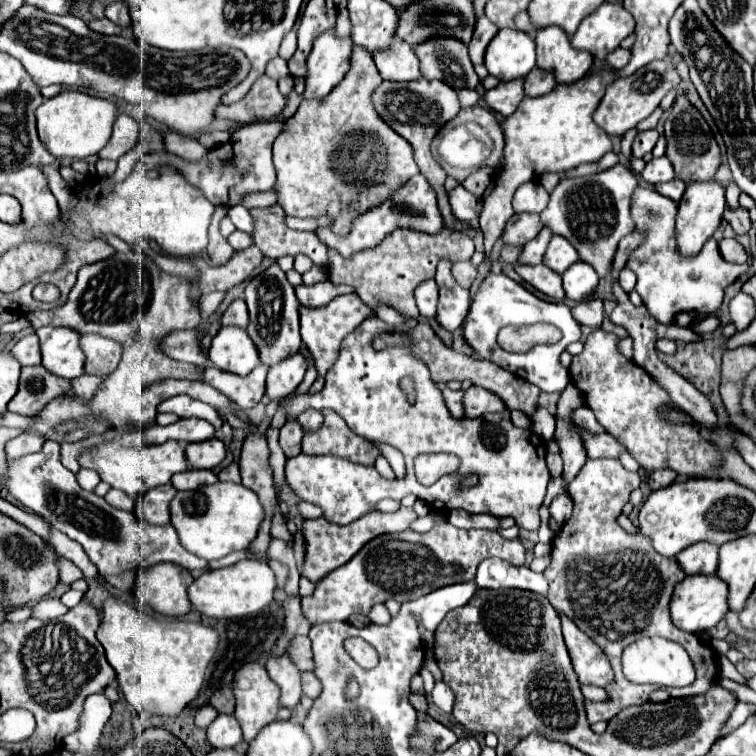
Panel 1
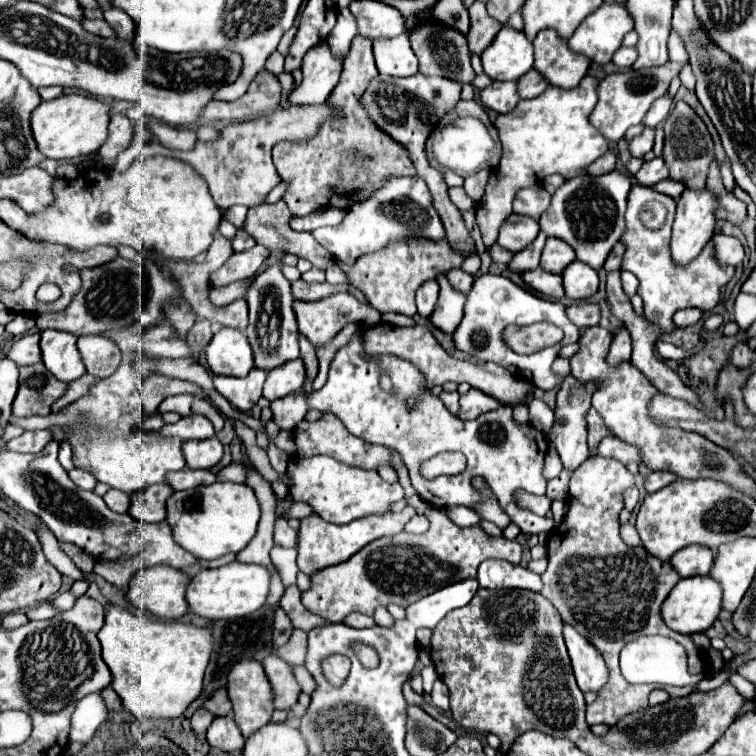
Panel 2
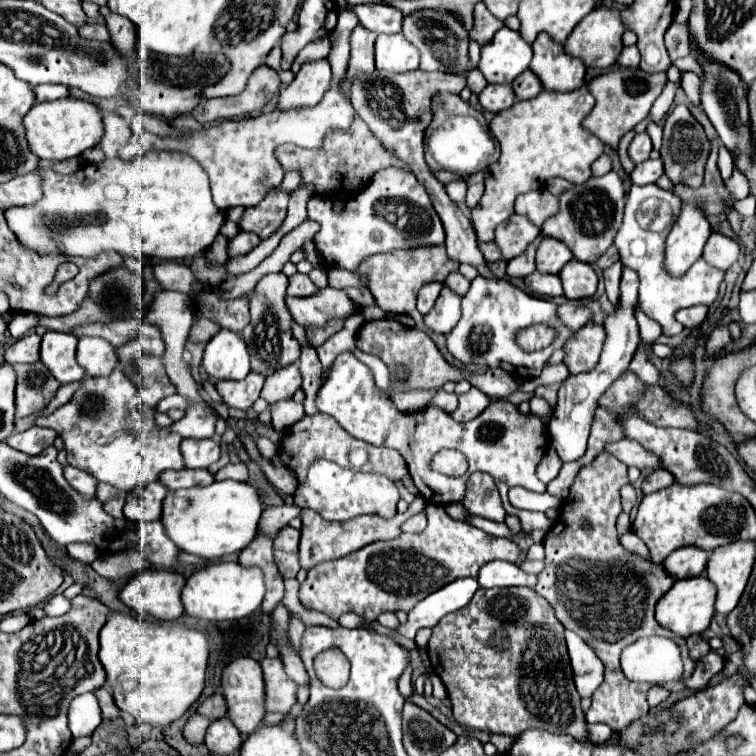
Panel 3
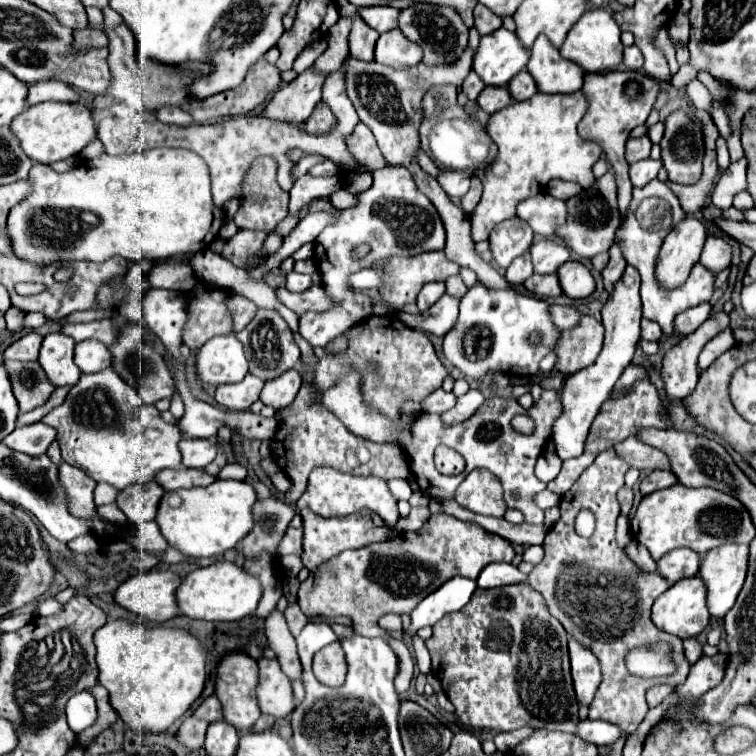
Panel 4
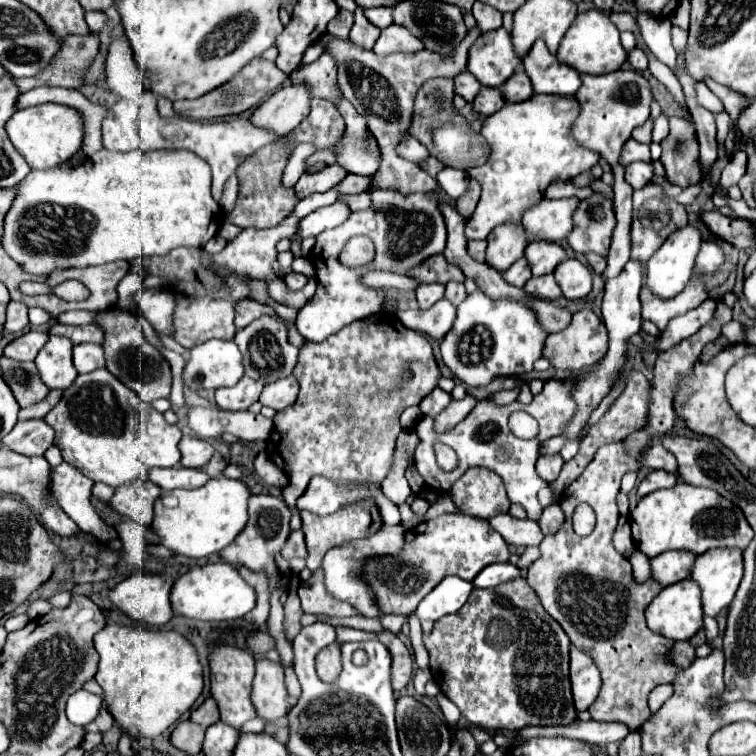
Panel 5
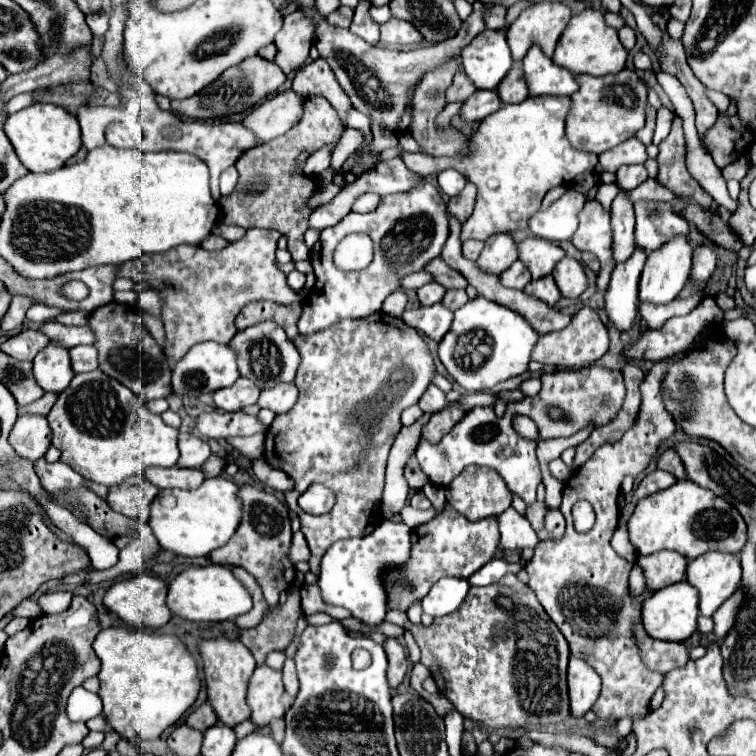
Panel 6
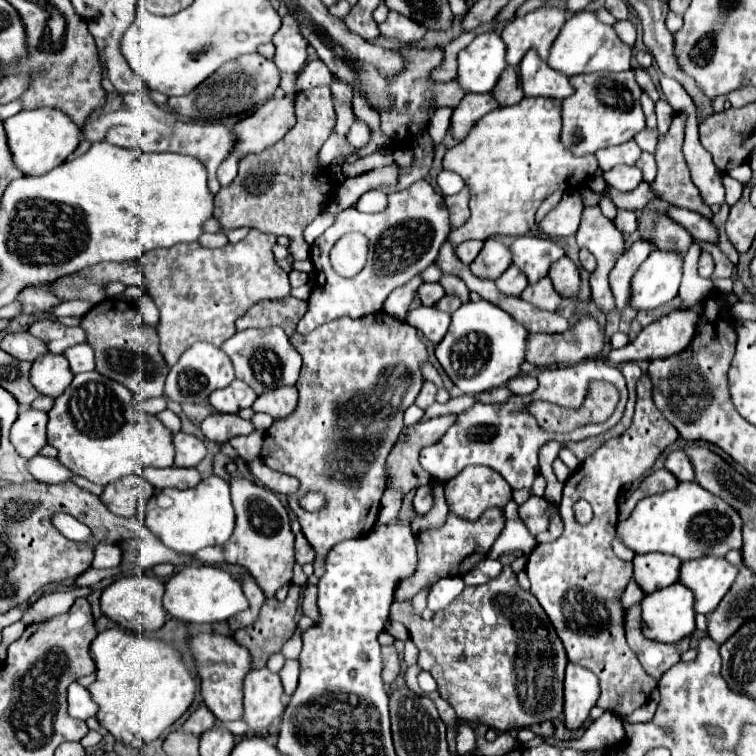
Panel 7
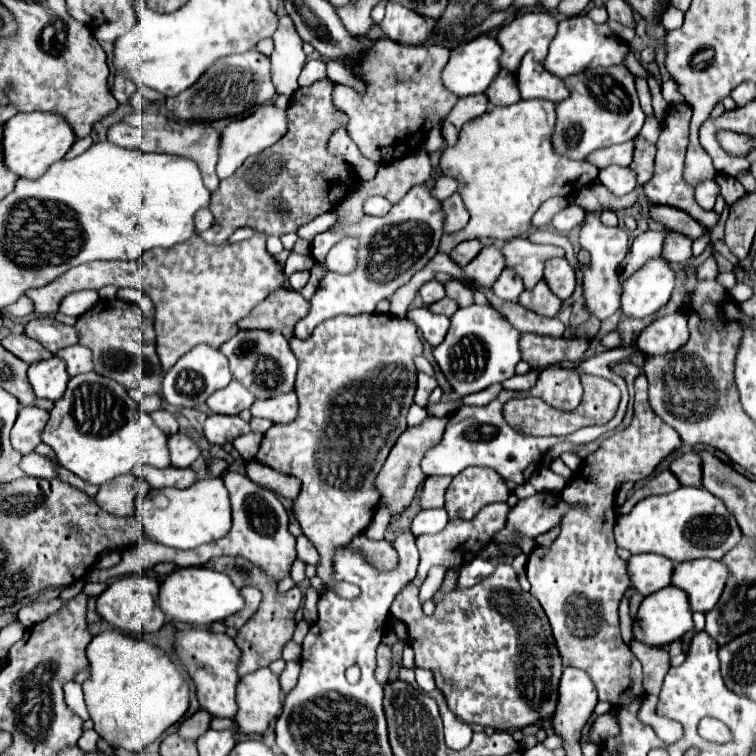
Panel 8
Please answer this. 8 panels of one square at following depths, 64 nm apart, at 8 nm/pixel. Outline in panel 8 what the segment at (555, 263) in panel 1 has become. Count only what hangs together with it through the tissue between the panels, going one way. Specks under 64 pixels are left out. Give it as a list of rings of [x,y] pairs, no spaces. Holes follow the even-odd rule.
[[[512,238],[506,240],[504,246],[500,248],[504,254],[504,264],[506,268],[514,270],[522,282],[524,288],[534,288],[538,280],[542,280],[542,270],[544,270],[544,260],[548,256],[564,256],[564,250],[558,246],[548,246],[548,244],[534,244],[526,238]]]

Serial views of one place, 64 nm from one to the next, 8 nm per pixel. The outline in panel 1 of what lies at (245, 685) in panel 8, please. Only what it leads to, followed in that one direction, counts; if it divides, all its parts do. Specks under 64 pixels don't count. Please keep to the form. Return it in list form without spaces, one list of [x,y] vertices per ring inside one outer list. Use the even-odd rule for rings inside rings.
[[[270,656],[266,660],[266,670],[272,682],[280,688],[280,706],[294,708],[302,698],[300,670],[290,662],[288,656]]]

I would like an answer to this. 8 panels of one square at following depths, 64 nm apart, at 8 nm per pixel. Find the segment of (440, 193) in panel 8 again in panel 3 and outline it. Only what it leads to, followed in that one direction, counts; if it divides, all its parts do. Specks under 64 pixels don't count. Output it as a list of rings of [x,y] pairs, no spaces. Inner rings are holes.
[[[460,178],[460,180],[452,180],[448,184],[444,184],[446,188],[446,194],[456,202],[456,204],[462,204],[464,198],[466,198],[466,178]]]

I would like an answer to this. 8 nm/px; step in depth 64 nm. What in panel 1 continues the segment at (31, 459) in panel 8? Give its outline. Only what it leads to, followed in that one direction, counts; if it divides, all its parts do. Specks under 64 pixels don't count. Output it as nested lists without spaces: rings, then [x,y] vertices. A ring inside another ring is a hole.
[[[80,468],[80,470],[76,472],[76,480],[78,480],[78,484],[80,484],[84,490],[94,490],[96,484],[100,482],[100,476],[98,476],[94,470]]]

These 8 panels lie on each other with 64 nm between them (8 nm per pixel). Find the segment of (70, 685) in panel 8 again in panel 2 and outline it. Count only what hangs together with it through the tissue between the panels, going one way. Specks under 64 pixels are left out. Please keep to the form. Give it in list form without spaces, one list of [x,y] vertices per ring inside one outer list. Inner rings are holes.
[[[88,694],[80,702],[76,702],[76,710],[72,714],[70,740],[72,742],[90,742],[98,726],[106,720],[108,710],[100,694]]]

